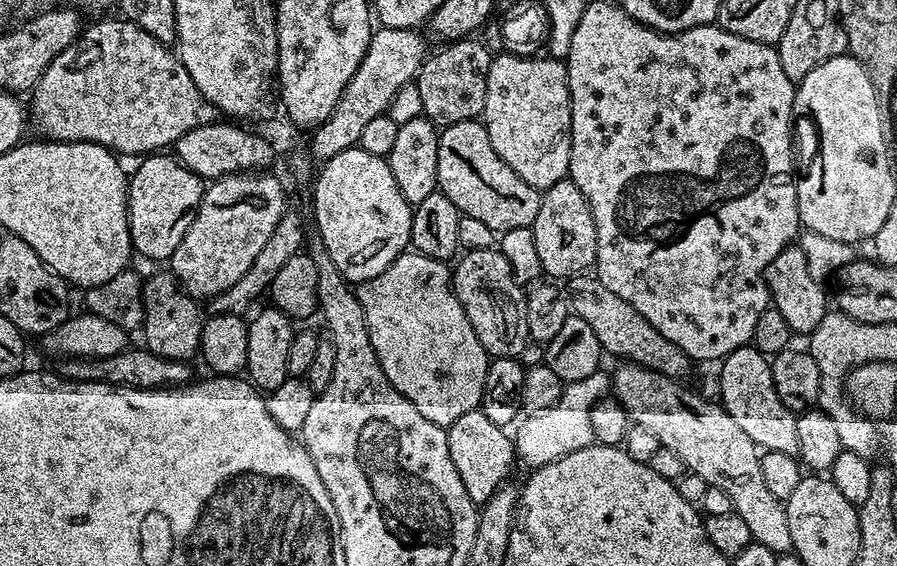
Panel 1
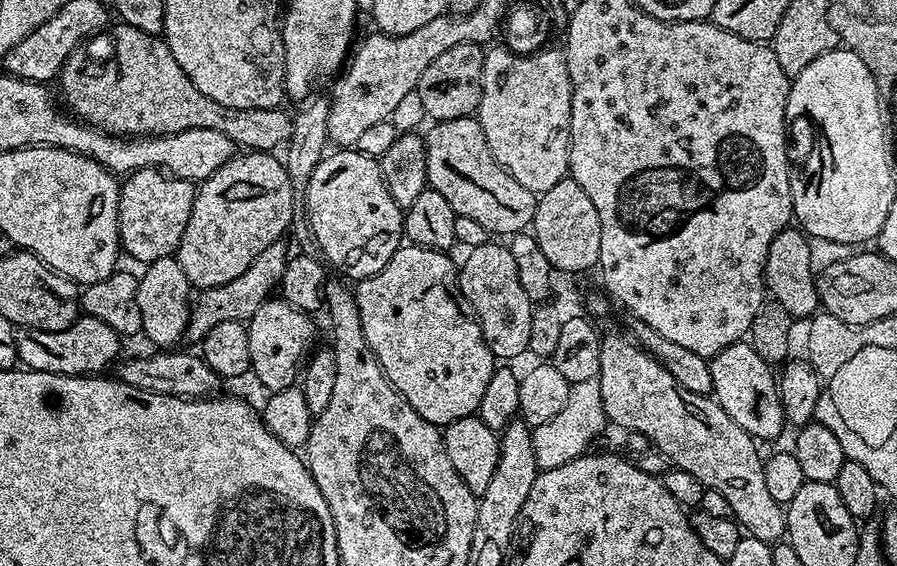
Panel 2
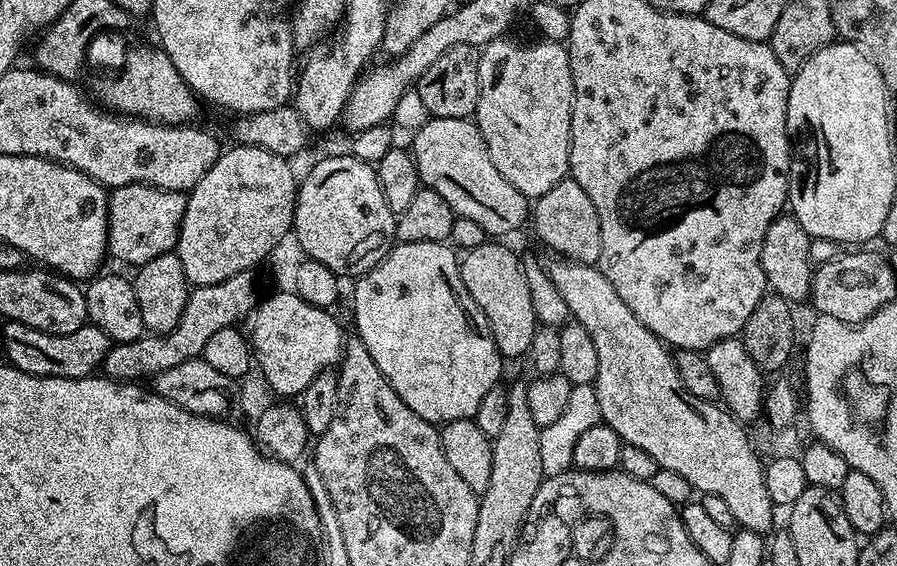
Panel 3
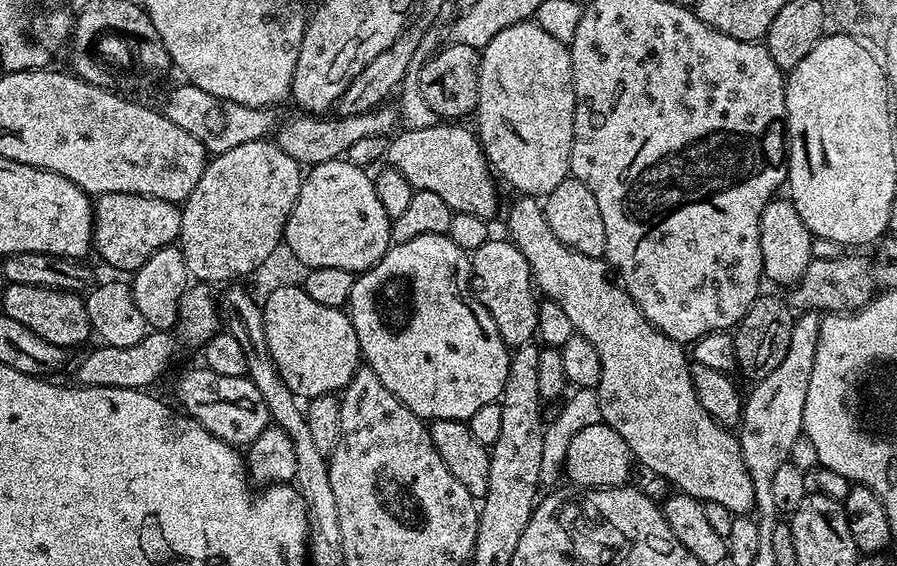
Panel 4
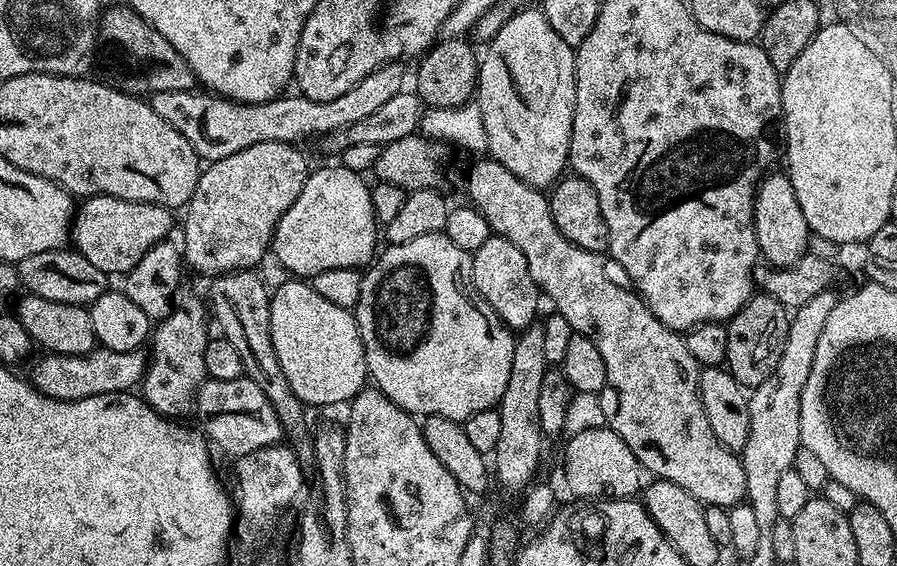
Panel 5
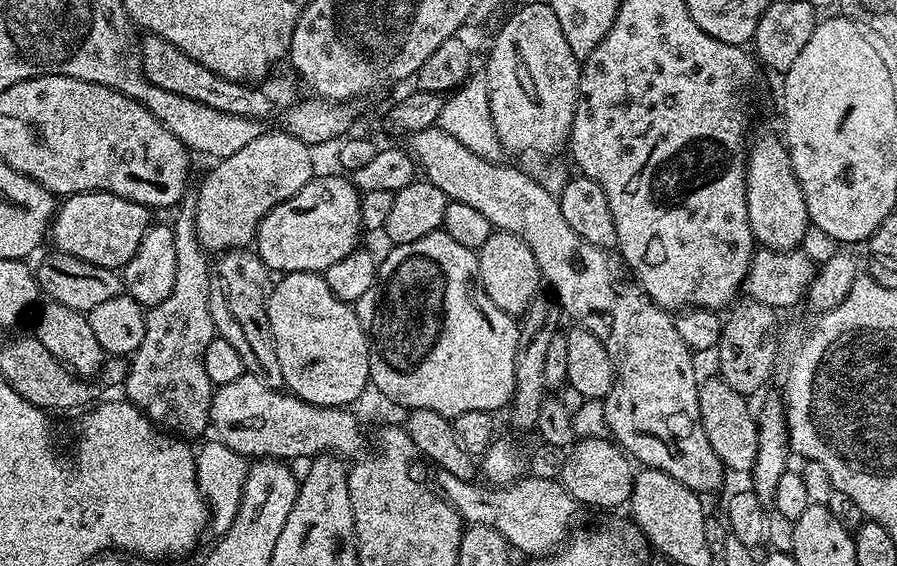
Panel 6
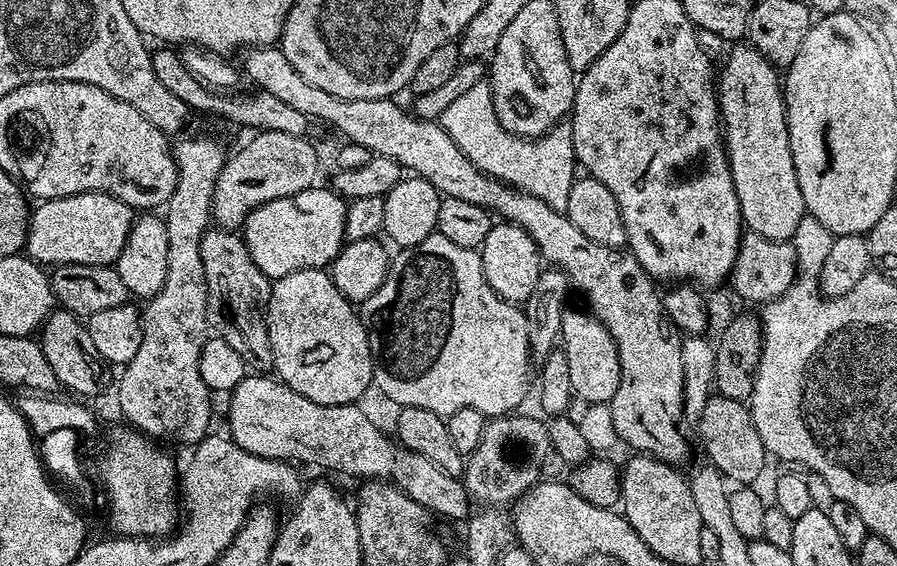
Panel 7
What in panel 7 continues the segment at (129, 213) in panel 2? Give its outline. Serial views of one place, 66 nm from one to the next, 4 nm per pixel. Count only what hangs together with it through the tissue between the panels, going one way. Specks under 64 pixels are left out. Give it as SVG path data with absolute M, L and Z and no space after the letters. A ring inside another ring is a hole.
M83 192L77 196L45 200L31 209L26 252L44 266L112 266L122 254L122 246L126 246L133 219L131 206L105 192Z

